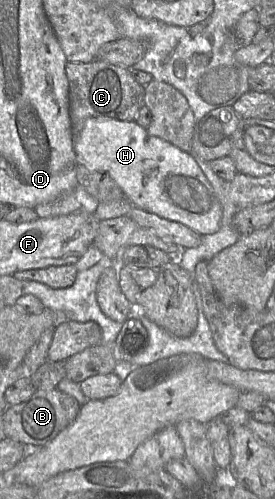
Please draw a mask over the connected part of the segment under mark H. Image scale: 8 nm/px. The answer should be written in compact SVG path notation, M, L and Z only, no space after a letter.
M88 118L81 131L75 135L74 151L77 164L108 174L133 206L179 222L199 235L213 234L219 229L222 218L220 201L195 159L171 143L150 135L146 128L139 126L135 121Z

